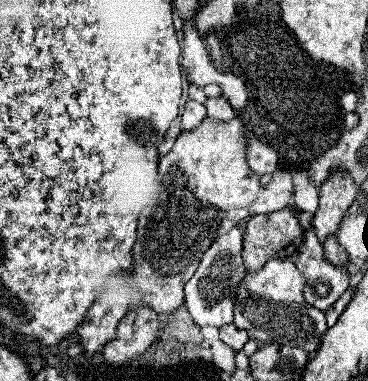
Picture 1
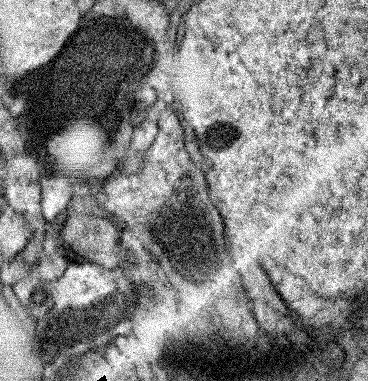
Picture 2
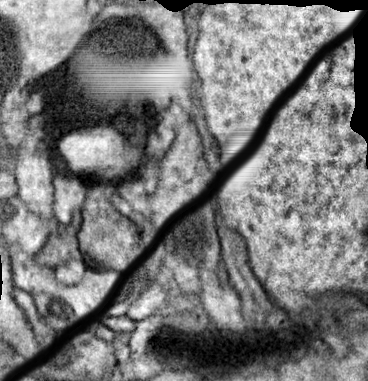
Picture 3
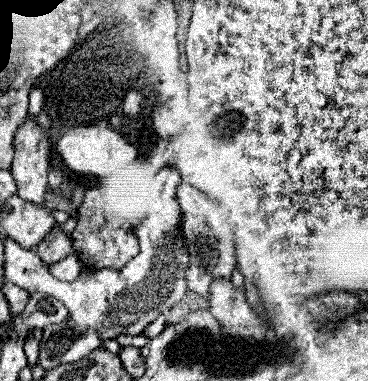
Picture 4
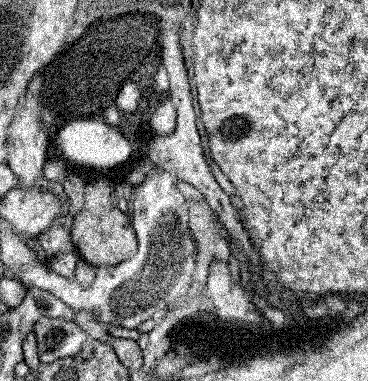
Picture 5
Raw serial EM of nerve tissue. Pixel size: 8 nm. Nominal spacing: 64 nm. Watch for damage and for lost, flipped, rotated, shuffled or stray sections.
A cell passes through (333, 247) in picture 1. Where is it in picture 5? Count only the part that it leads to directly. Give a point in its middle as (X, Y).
(57, 242)

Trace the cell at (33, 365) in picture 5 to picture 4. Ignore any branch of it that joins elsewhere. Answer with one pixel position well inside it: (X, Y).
(32, 345)

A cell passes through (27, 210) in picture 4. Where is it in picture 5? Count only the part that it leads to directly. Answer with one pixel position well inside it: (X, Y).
(30, 212)

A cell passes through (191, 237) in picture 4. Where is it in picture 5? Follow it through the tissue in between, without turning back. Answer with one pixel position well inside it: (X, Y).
(211, 248)

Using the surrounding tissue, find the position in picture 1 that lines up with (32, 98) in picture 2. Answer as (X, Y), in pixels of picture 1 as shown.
(329, 93)

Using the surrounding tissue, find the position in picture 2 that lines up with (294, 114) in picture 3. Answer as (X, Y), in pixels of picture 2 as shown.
(300, 131)

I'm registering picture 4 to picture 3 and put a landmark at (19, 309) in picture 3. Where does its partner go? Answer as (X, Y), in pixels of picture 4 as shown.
(11, 304)

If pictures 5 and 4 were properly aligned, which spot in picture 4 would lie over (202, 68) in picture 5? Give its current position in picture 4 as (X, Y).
(198, 63)

